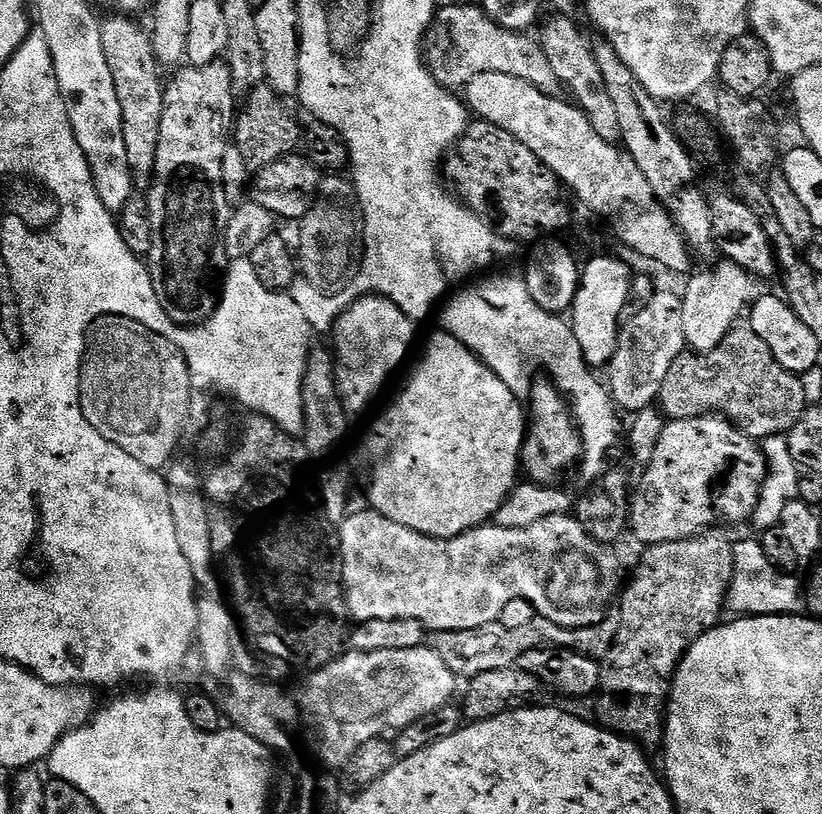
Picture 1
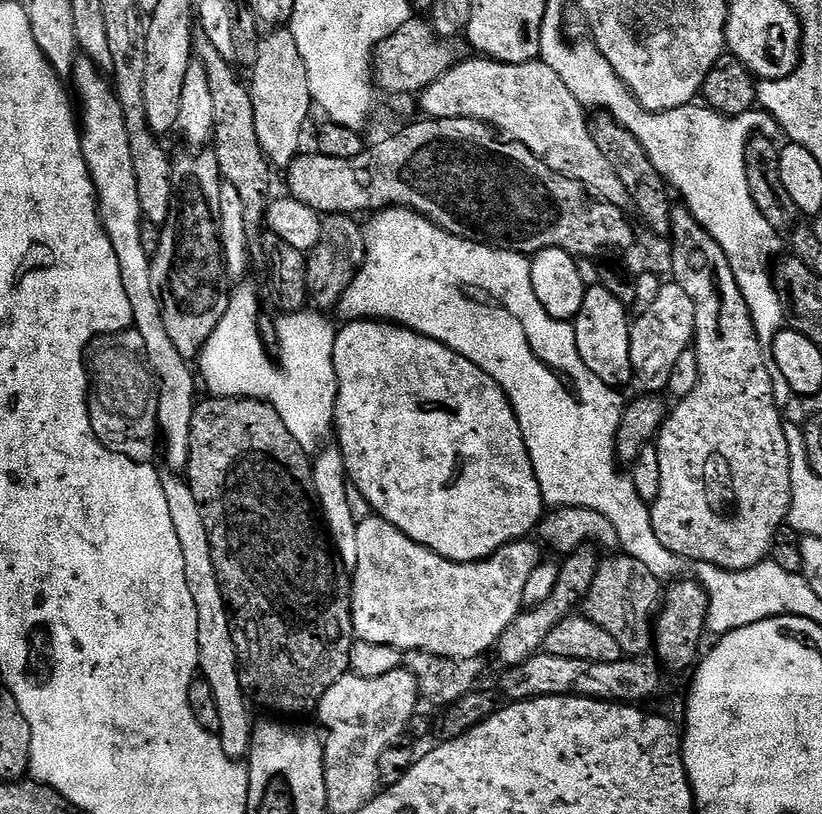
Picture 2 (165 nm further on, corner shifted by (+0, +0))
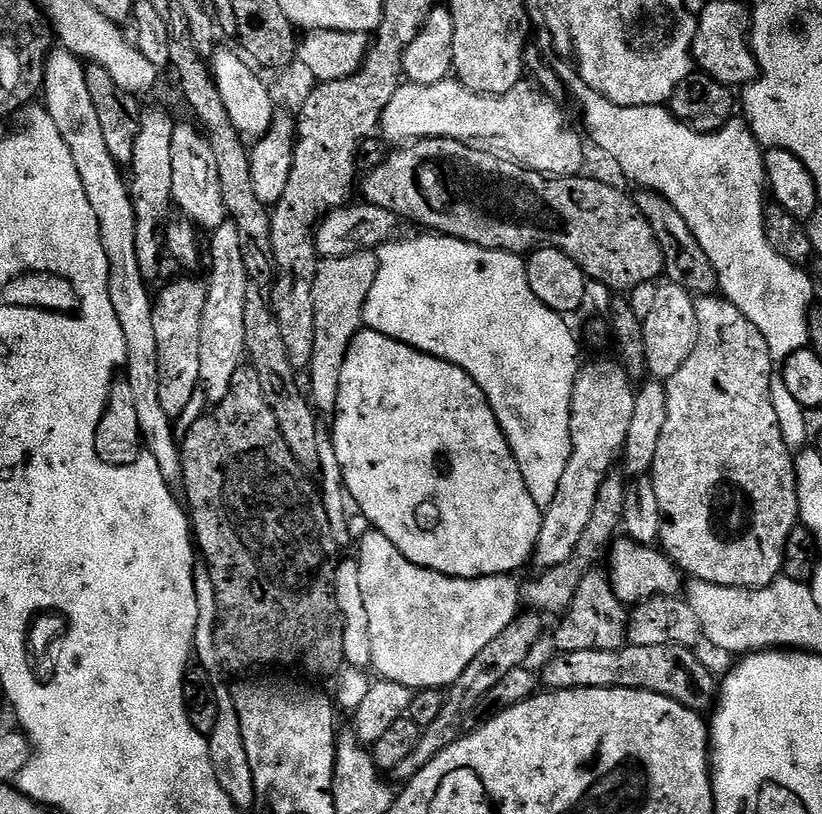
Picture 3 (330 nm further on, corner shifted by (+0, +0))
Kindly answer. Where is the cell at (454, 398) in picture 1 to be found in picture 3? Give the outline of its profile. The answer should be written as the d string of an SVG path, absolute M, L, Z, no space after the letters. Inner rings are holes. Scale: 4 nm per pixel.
M364 328L350 342L350 350L346 354L346 362L342 362L342 382L338 382L338 402L334 413L336 421L332 424L330 439L334 446L334 454L338 454L338 466L342 466L344 491L351 503L360 507L360 512L369 520L375 531L386 534L402 554L410 562L423 568L434 570L443 576L453 576L459 580L473 580L479 576L507 576L519 573L524 563L533 559L538 534L542 530L543 511L530 498L530 490L526 486L526 478L522 478L522 470L510 450L508 440L504 437L502 426L478 382L466 370L454 366L437 356L420 352L416 348L406 346L386 334L376 332L372 328Z

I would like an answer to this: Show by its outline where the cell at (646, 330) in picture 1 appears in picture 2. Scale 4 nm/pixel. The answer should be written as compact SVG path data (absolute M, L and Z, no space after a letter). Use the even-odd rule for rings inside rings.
M674 282L661 283L658 299L654 301L646 314L636 316L631 321L630 362L635 379L640 380L641 389L656 394L667 389L670 370L684 352L689 351L693 343L696 327L694 326L694 302L686 295L686 290Z

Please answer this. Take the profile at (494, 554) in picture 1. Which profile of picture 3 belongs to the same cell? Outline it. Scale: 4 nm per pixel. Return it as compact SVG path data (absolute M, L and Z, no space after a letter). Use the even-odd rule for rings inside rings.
M368 530L361 540L359 537L355 552L362 602L370 617L370 639L374 645L372 668L379 679L398 682L413 690L447 689L460 677L462 670L474 662L475 656L490 642L494 642L494 638L498 638L498 634L502 634L502 630L506 630L506 626L510 626L510 622L521 611L522 588L519 583L516 585L515 575L479 576L473 580L443 576L410 562L406 554L402 554L402 550L398 550L398 546L386 538L386 534L375 530Z

